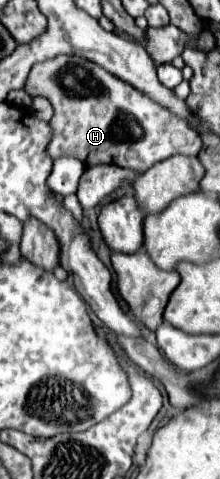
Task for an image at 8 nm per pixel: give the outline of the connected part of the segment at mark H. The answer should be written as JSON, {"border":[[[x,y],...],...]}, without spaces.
{"border":[[[58,56],[50,62],[34,64],[24,90],[30,92],[30,96],[48,98],[54,106],[54,116],[50,120],[54,136],[48,144],[48,154],[52,158],[72,154],[86,166],[116,164],[120,168],[144,172],[152,164],[174,154],[196,156],[202,148],[200,136],[190,130],[184,120],[154,104],[142,92],[104,68],[78,56]]]}

